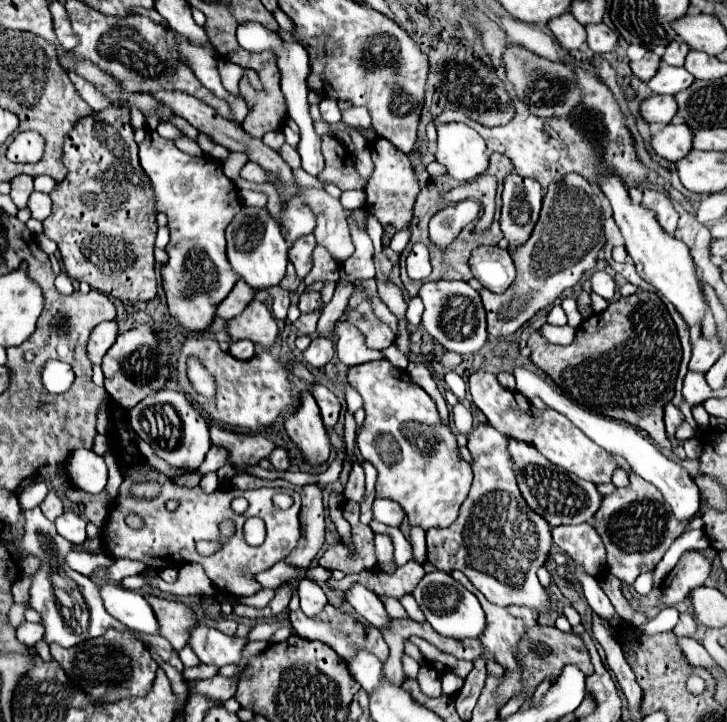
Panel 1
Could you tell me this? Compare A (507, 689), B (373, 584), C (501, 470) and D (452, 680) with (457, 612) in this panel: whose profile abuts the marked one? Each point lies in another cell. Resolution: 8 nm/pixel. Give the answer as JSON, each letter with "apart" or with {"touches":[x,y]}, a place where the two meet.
{"A":{"touches":[477,599]},"B":{"touches":[417,584]},"C":{"touches":[444,571]},"D":"apart"}

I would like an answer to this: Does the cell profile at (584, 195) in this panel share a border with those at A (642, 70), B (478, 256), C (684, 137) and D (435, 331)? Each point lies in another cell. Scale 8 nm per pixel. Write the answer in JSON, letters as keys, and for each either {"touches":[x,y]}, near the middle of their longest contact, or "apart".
{"A":"apart","B":{"touches":[501,292]},"C":"apart","D":{"touches":[485,311]}}

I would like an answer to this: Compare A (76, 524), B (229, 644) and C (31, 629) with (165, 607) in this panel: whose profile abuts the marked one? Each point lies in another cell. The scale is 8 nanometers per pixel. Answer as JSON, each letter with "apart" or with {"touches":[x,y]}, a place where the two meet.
{"A":"apart","B":{"touches":[190,631]},"C":"apart"}

